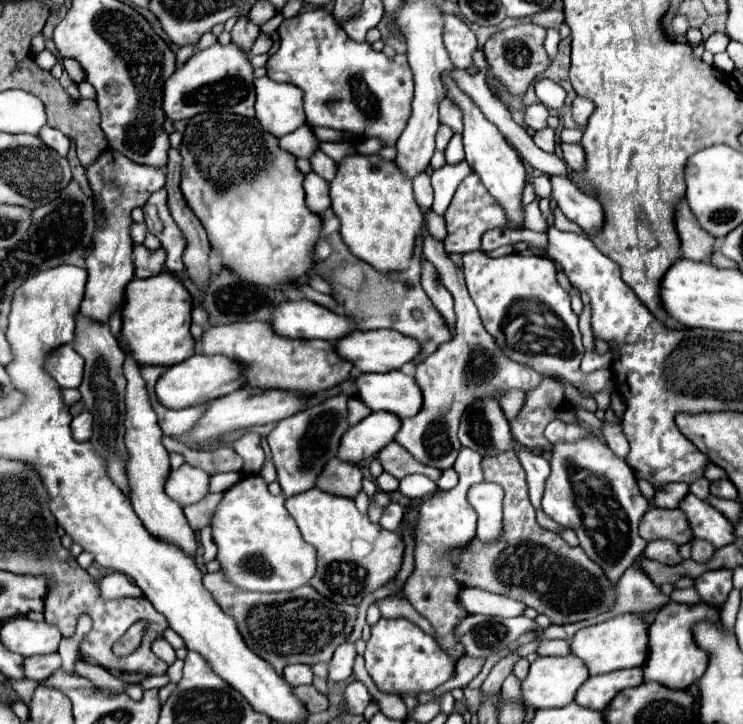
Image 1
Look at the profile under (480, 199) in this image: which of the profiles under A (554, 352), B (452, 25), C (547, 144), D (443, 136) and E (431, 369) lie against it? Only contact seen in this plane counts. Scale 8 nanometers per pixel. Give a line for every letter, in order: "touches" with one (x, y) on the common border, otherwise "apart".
A: touches (471, 251)
B: apart
C: apart
D: apart
E: touches (444, 248)

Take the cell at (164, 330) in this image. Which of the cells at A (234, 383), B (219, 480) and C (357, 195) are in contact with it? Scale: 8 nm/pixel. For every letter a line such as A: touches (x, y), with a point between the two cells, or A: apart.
A: touches (180, 361)
B: apart
C: apart

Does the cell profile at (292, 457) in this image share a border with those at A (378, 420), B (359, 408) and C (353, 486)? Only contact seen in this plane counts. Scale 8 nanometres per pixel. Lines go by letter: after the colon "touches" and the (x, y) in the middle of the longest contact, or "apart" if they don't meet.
A: touches (340, 439)
B: touches (347, 412)
C: touches (321, 469)

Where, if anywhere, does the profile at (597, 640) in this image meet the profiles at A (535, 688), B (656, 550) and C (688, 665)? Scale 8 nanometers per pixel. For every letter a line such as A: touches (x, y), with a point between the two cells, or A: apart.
A: touches (582, 662)
B: apart
C: touches (647, 646)

